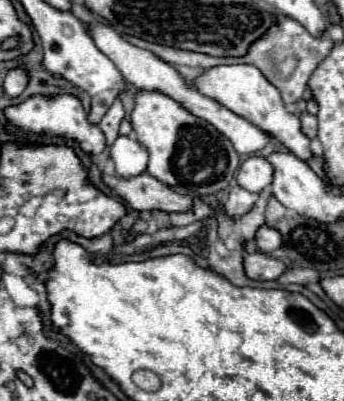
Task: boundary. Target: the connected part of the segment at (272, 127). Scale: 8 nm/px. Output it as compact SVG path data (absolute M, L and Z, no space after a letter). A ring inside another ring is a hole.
M218 65L218 67L212 67L212 69L204 71L196 79L194 85L204 95L216 99L218 103L228 107L236 115L248 119L258 129L270 133L270 137L274 137L272 139L274 143L284 145L290 153L294 153L302 161L312 159L314 153L310 149L310 137L302 133L300 117L296 117L290 111L286 111L284 101L280 101L280 91L254 65Z

